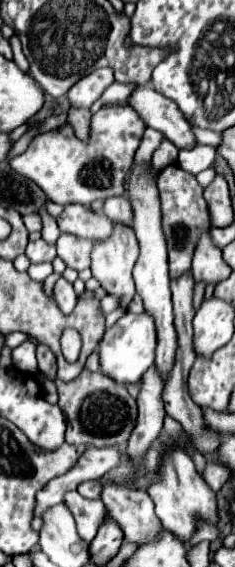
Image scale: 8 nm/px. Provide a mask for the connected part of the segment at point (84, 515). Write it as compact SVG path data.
M69 490L63 496L63 502L71 510L75 522L77 522L77 532L85 542L91 542L97 534L97 528L101 526L105 518L105 506L101 500L85 500L77 490Z

